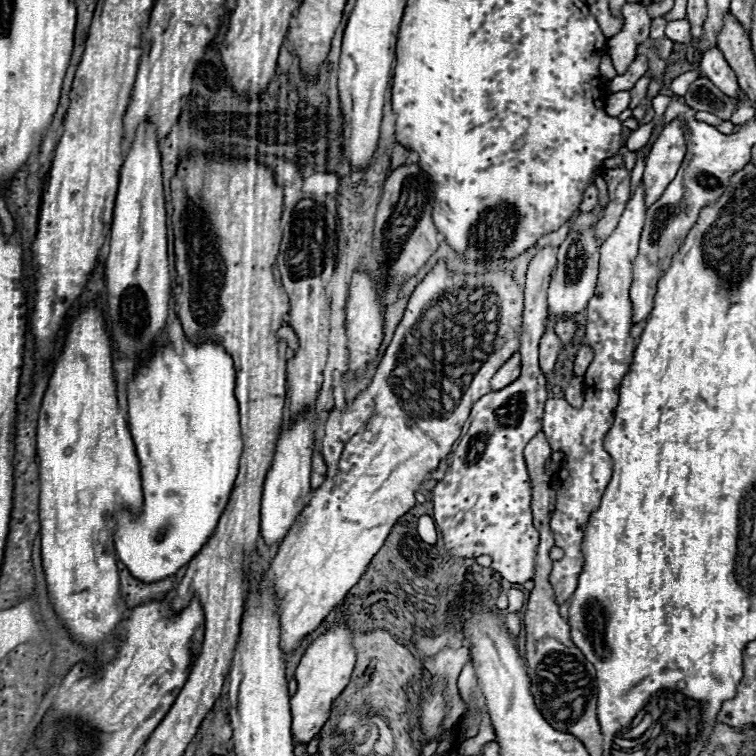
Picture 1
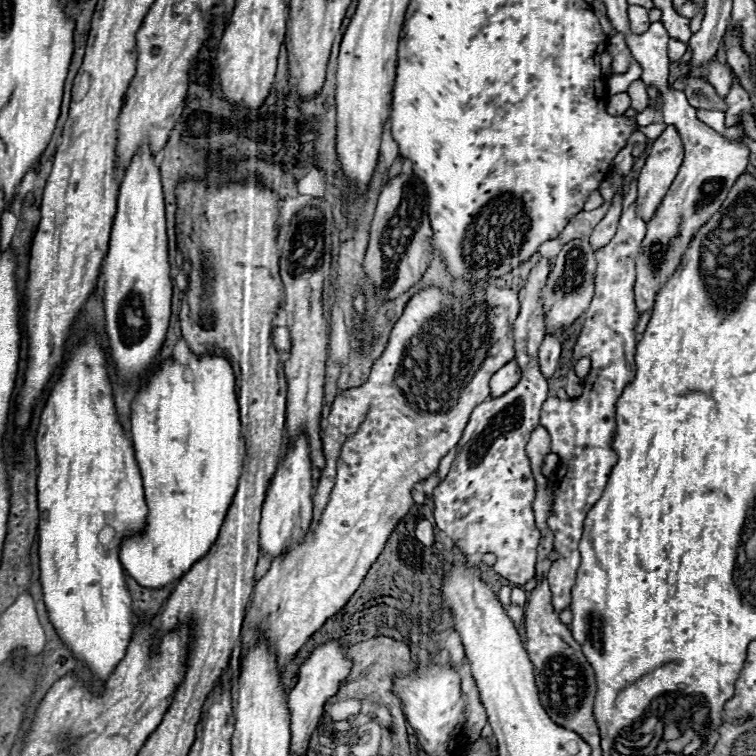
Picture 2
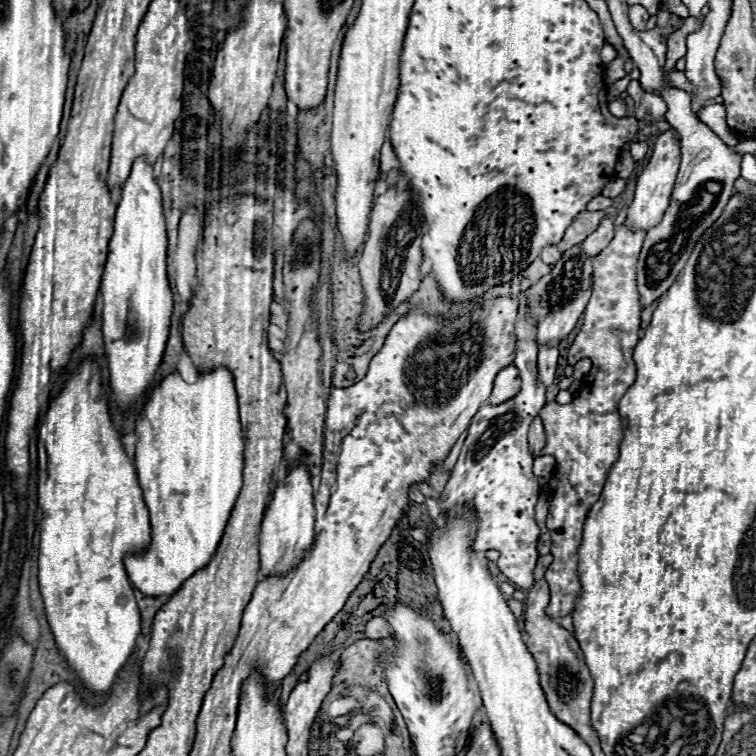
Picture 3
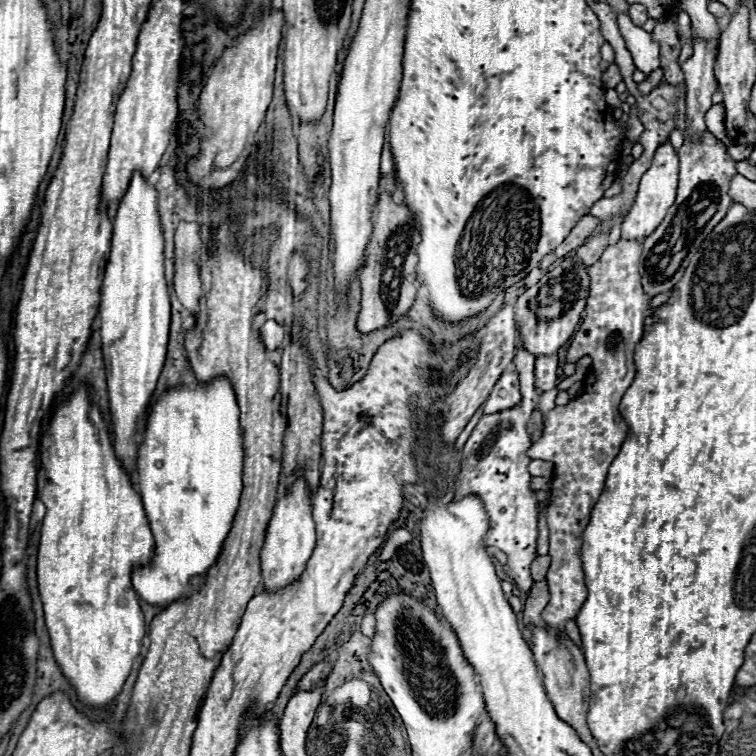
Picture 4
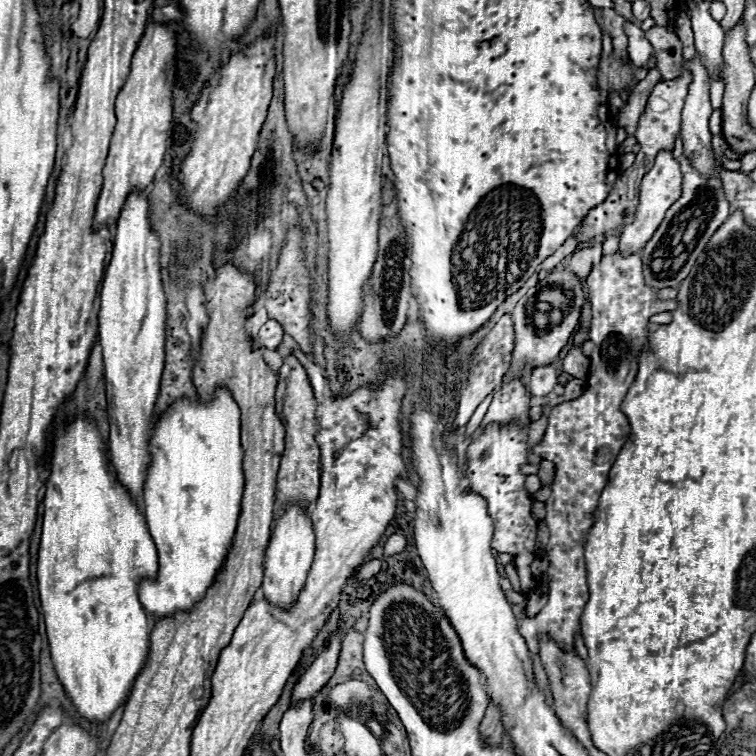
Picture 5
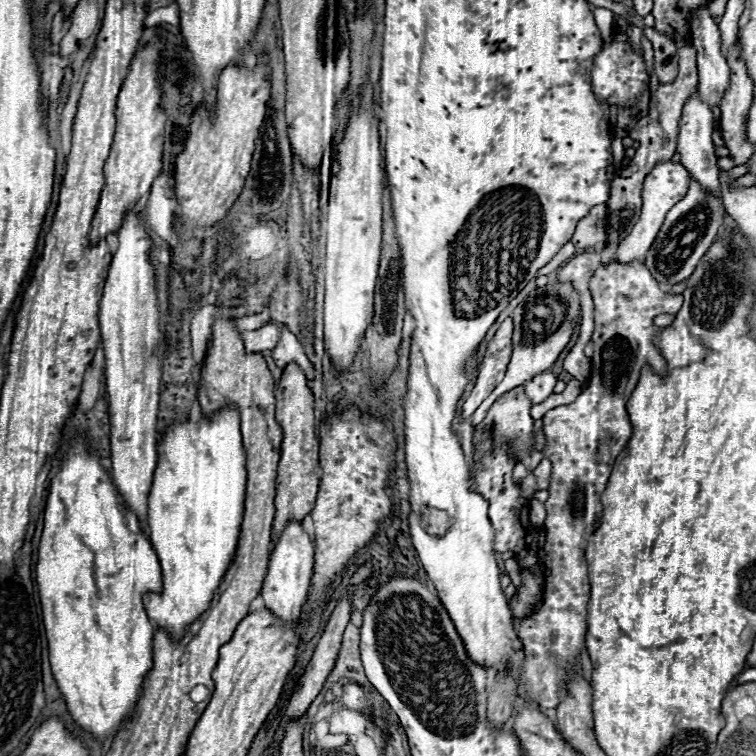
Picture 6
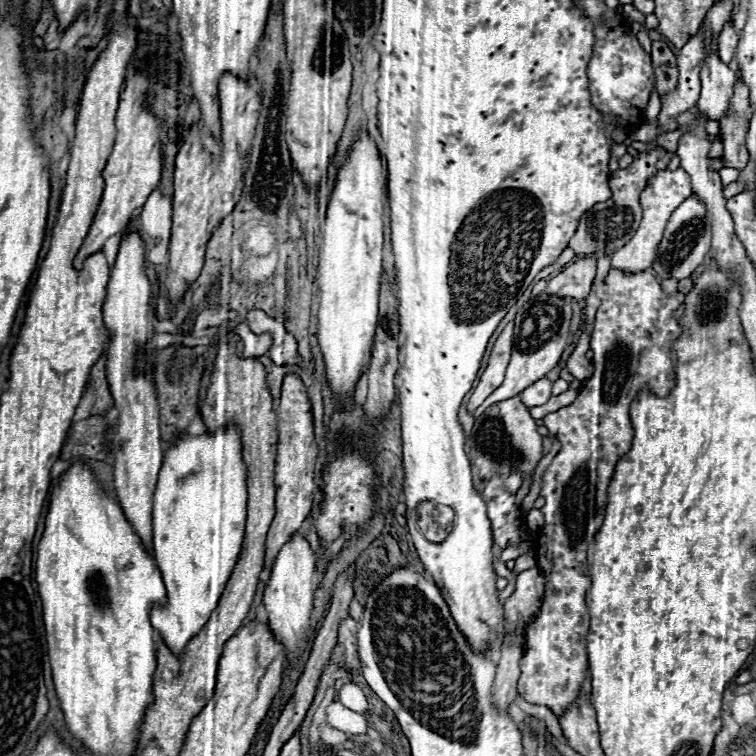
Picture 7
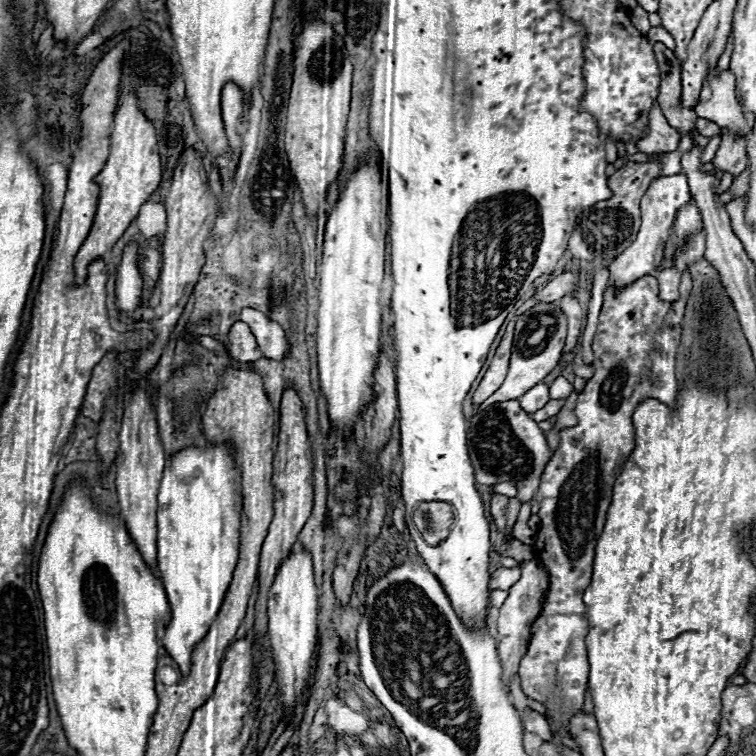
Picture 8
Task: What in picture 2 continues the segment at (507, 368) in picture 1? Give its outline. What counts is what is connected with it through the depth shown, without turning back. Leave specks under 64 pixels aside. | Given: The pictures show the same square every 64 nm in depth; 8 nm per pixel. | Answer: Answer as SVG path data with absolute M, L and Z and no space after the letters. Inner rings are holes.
M510 360L506 366L502 366L490 380L490 392L496 398L498 394L504 394L506 390L510 390L510 386L514 386L514 382L518 382L520 378L520 368L516 360Z

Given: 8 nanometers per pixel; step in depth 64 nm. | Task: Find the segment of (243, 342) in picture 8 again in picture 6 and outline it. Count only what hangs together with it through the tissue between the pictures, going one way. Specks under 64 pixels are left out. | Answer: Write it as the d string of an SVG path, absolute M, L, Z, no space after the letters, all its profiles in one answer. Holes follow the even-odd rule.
M270 322L270 324L264 324L260 330L254 330L254 332L242 330L242 338L244 338L248 352L272 350L280 340L280 328L274 322Z

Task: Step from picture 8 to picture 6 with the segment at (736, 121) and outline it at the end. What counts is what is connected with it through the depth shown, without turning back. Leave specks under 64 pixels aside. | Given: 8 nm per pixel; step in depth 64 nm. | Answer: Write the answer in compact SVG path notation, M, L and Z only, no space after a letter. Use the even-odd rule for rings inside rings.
M702 6L692 18L692 42L696 48L702 100L708 106L720 104L730 84L730 68L722 56L718 24L712 20L710 12L706 12L706 6Z

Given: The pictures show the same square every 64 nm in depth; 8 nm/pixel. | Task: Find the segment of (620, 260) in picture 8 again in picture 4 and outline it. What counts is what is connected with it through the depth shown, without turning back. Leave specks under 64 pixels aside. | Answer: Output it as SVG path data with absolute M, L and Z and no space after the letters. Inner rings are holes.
M666 140L658 146L652 166L646 170L646 174L640 180L636 200L622 222L622 238L646 238L646 234L652 234L666 216L666 210L674 204L676 188L678 188L678 156L674 146Z

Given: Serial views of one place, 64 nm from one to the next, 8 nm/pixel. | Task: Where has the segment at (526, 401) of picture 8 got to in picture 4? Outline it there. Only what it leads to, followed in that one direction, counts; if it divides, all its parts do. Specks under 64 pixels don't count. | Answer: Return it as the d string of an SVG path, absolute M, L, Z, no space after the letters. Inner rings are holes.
M538 356L536 358L536 386L538 390L546 392L556 388L556 370L558 370L558 356Z

